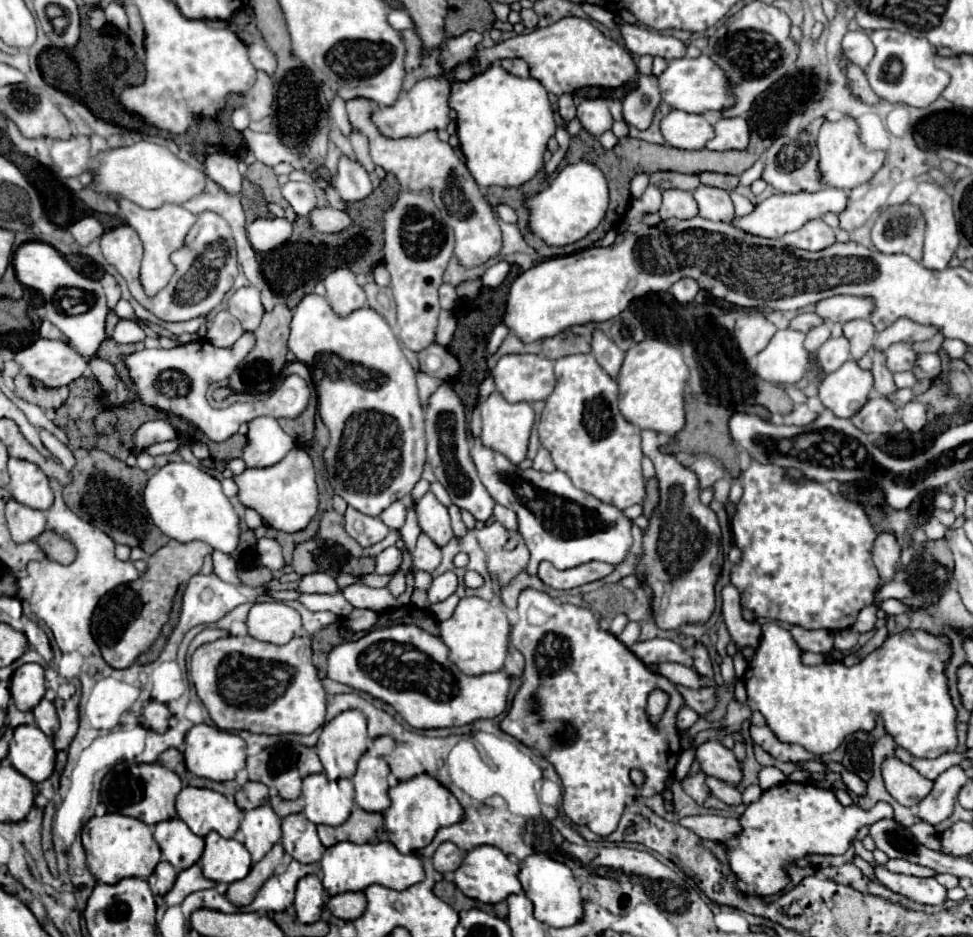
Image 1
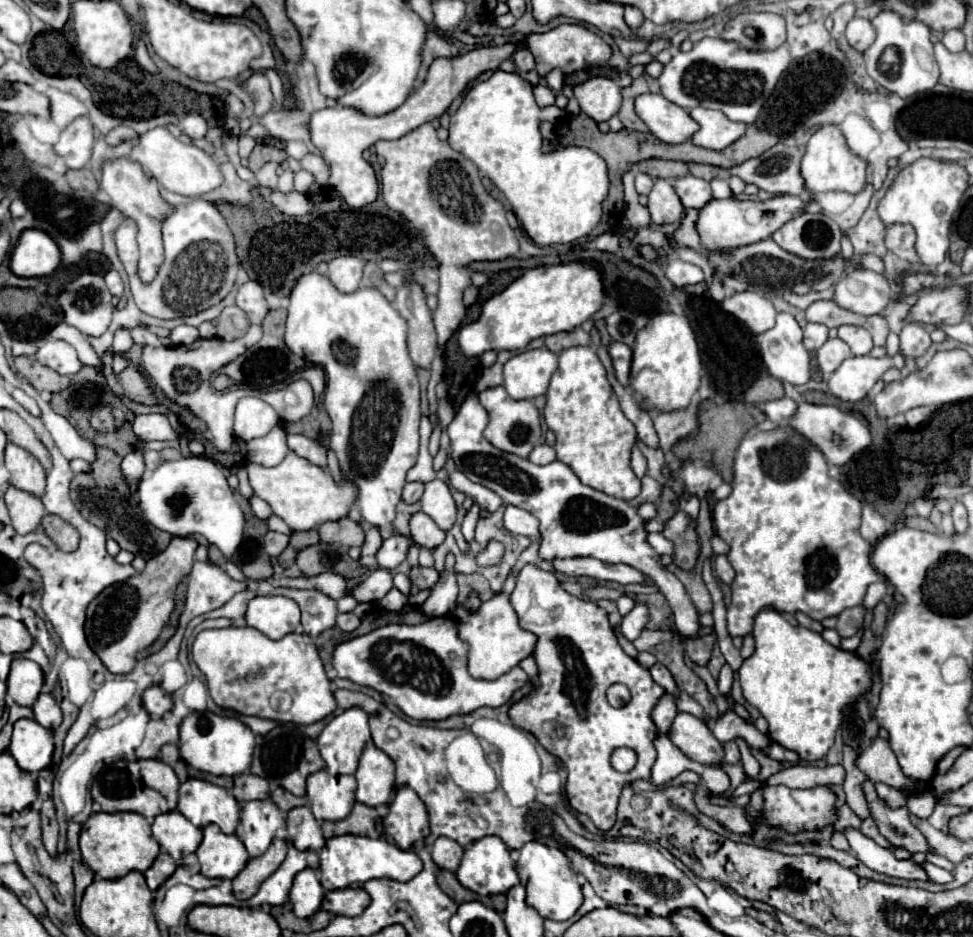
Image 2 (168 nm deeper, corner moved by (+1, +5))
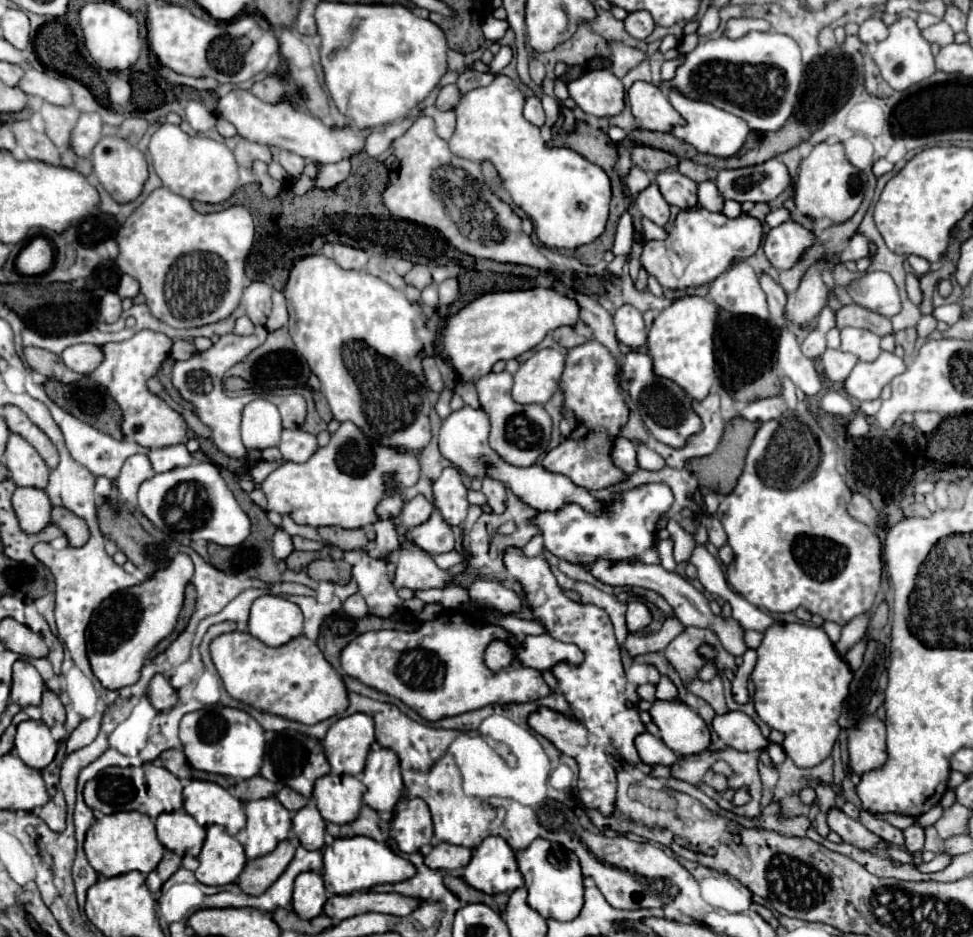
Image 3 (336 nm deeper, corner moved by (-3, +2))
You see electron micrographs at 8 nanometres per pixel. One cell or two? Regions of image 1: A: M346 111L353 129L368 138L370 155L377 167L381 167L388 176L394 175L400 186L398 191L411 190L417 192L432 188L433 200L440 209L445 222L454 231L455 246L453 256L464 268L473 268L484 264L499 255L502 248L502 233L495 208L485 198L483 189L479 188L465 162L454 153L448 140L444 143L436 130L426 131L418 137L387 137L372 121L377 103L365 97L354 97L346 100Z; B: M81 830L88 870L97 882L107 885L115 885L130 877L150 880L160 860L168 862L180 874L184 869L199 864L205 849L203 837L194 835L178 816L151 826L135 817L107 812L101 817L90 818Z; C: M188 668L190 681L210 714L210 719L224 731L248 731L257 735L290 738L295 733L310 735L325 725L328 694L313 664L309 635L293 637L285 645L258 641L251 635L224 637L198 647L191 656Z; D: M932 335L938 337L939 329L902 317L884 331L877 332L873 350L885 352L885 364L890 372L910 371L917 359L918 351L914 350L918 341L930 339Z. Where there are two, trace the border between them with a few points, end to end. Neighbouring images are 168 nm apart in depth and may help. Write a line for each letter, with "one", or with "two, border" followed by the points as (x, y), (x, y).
A: one
B: two, border (153, 826), (152, 835), (159, 846), (161, 859)
C: one
D: two, border (914, 347), (903, 341), (892, 344), (885, 352)

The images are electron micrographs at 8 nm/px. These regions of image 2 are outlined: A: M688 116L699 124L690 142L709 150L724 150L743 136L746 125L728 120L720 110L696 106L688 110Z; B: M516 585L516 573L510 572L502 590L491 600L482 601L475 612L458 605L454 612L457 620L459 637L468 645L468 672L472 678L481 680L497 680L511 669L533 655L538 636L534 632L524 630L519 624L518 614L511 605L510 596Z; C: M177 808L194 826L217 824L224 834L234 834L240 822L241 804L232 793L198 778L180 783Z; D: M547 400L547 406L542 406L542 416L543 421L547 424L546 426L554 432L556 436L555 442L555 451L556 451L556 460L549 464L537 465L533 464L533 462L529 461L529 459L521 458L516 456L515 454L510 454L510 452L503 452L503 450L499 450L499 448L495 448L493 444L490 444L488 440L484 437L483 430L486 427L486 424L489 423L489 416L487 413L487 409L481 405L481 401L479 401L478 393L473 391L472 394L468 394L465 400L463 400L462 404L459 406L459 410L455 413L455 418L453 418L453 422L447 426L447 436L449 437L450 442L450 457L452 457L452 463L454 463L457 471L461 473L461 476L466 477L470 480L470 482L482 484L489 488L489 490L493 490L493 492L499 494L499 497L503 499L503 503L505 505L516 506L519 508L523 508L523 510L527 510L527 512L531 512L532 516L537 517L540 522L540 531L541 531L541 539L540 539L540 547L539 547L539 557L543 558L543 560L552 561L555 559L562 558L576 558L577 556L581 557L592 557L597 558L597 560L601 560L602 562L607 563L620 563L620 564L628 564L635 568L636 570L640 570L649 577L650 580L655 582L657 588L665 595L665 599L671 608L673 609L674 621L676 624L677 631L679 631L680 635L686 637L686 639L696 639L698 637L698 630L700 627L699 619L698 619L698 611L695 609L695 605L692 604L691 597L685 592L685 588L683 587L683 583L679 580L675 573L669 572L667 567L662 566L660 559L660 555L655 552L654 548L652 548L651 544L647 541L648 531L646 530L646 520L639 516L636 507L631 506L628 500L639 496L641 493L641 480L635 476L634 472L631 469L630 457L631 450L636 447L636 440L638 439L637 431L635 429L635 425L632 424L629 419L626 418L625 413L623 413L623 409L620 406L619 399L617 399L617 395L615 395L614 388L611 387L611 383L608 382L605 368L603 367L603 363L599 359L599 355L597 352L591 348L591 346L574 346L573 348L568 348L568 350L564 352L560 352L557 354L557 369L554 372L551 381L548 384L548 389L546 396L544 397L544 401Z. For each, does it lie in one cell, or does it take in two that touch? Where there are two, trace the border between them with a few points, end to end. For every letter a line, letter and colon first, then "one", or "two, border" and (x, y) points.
A: one
B: one
C: one
D: two, border (556, 460), (562, 461), (586, 485), (627, 501)

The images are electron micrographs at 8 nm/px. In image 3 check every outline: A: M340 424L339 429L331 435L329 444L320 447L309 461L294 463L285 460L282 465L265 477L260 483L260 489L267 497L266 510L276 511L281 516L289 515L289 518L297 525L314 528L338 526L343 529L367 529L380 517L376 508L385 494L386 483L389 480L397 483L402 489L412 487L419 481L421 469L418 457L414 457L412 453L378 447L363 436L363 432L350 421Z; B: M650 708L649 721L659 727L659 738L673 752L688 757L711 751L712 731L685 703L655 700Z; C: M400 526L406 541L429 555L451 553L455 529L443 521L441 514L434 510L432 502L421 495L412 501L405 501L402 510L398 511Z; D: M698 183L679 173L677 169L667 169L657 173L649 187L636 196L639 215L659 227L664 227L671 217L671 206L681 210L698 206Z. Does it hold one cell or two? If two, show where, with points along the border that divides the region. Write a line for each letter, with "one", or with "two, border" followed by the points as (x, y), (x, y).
A: one
B: one
C: two, border (434, 510), (424, 522), (404, 531)
D: two, border (653, 182), (658, 187), (662, 196), (671, 205)

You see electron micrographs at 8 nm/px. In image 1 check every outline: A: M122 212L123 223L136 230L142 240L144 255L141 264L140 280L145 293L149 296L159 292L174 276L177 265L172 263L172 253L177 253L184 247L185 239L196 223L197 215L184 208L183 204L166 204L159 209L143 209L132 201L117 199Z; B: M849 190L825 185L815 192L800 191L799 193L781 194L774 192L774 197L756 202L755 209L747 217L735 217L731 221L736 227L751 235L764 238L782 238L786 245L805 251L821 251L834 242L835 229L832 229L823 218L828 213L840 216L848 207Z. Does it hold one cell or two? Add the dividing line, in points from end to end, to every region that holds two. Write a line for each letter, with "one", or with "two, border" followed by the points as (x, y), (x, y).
A: one
B: two, border (822, 218), (812, 218), (796, 230), (786, 232), (781, 237)

